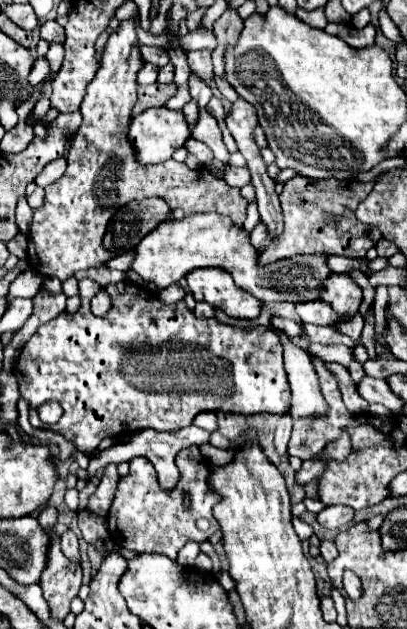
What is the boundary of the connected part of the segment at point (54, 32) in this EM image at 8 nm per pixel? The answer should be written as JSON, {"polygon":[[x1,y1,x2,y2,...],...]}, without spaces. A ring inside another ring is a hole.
{"polygon":[[47,21,41,27,41,39,45,39,47,43,63,43,65,35,63,35,63,27,57,21]]}

